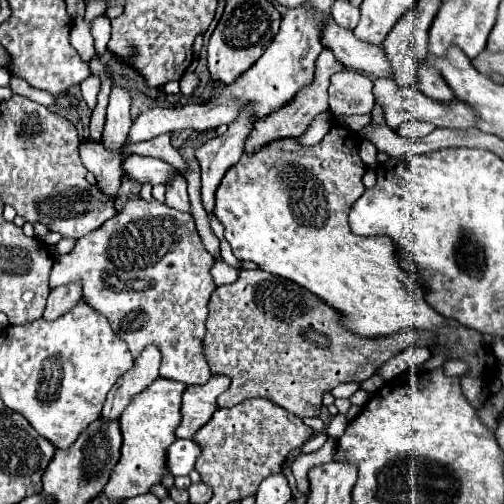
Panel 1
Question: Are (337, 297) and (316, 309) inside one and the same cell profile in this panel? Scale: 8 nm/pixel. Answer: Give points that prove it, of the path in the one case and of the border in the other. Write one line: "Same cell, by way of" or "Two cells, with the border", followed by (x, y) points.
Two cells, with the border (260, 269), (270, 274), (287, 278), (315, 294), (339, 314), (339, 323), (347, 331), (360, 338), (385, 338), (402, 330), (411, 329)

